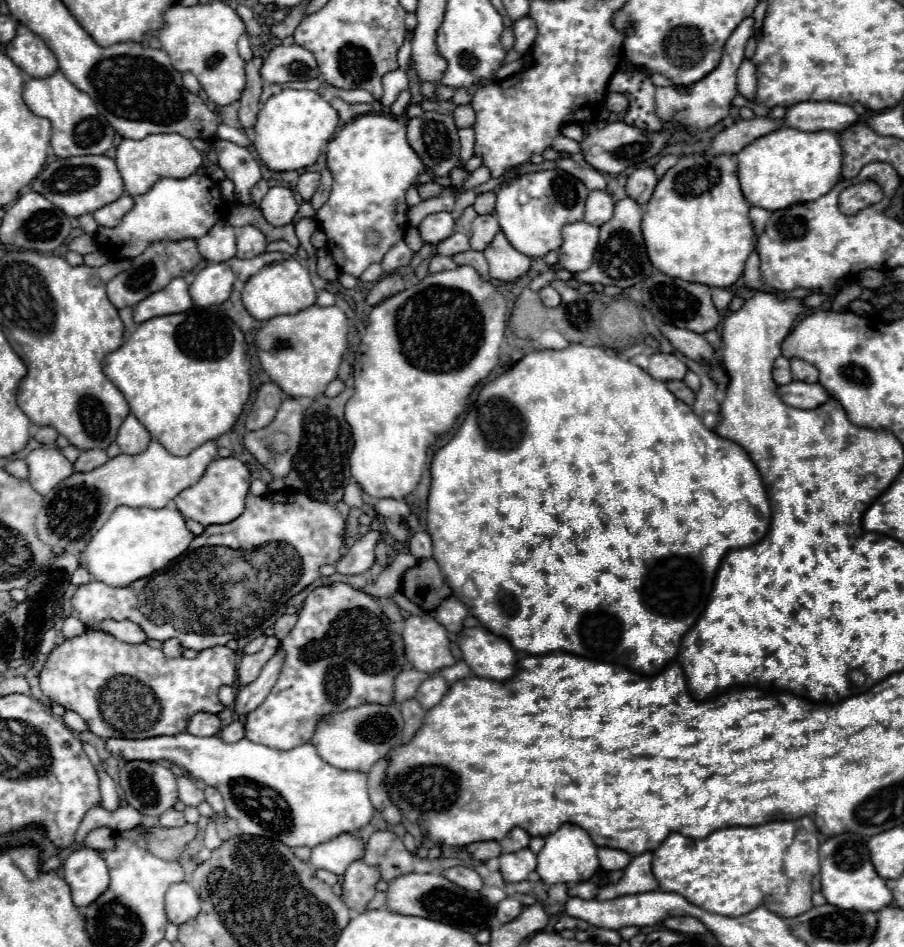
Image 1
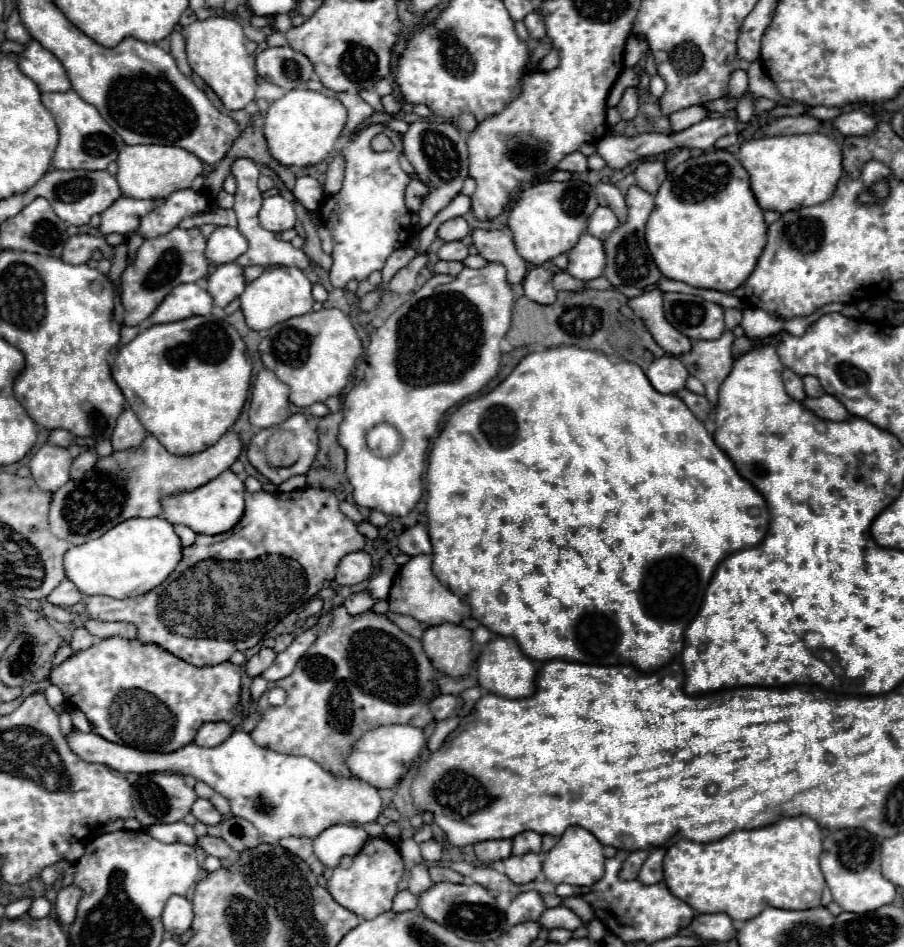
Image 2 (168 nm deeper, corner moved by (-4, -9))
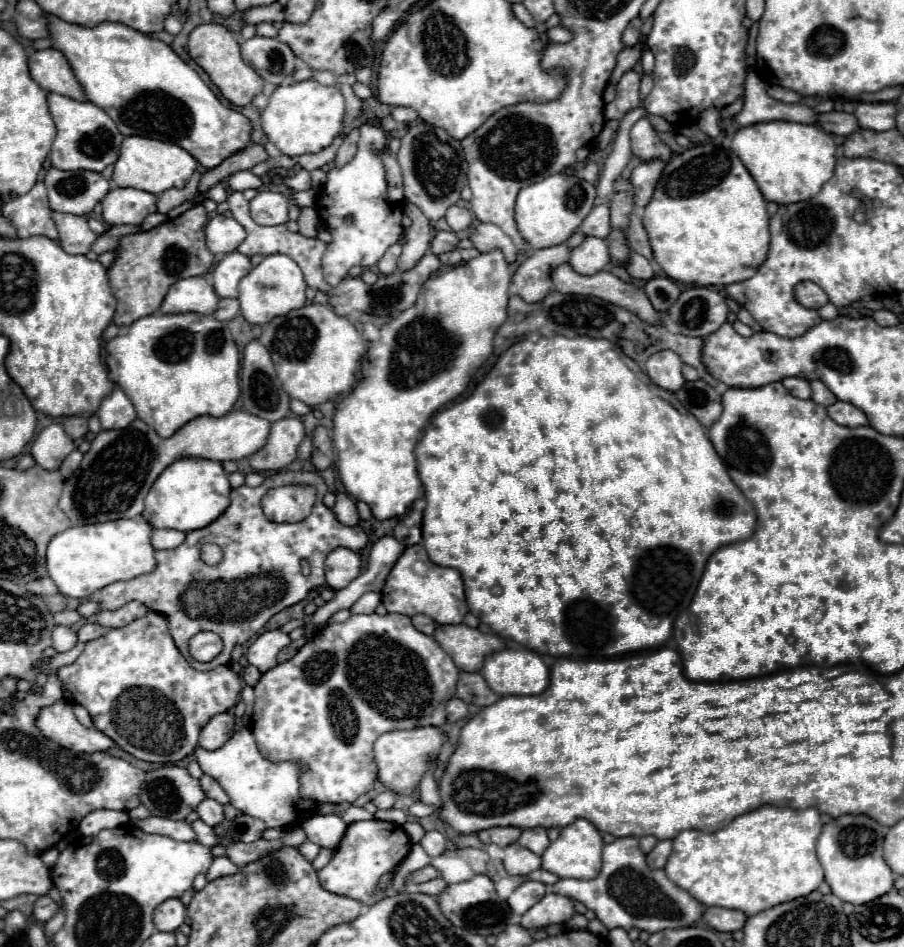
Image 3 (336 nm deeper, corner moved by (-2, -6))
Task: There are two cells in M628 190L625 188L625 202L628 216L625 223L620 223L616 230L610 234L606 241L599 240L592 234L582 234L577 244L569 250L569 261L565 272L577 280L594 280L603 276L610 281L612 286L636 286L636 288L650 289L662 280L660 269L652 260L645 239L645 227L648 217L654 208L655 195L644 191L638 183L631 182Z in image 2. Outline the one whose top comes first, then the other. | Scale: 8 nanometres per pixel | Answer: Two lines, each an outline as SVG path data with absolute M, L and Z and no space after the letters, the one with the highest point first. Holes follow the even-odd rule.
M631 182L628 190L625 188L625 202L628 208L628 216L625 223L620 223L616 230L603 241L606 254L606 268L603 275L612 286L636 286L636 288L650 289L662 280L660 269L652 260L645 239L645 227L648 217L654 208L655 195L644 191L638 183Z
M582 234L577 244L568 253L569 261L565 272L577 280L594 280L603 276L606 268L606 254L603 241L592 234Z

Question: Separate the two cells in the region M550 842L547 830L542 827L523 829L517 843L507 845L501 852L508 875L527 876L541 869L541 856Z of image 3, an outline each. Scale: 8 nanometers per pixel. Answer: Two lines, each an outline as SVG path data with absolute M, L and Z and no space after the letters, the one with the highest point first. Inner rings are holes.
M538 827L523 829L517 842L518 845L523 848L530 849L530 851L536 853L536 855L542 856L551 841L547 835L547 830L542 827Z
M518 842L507 845L501 853L508 875L527 876L536 869L541 869L541 856L518 845Z

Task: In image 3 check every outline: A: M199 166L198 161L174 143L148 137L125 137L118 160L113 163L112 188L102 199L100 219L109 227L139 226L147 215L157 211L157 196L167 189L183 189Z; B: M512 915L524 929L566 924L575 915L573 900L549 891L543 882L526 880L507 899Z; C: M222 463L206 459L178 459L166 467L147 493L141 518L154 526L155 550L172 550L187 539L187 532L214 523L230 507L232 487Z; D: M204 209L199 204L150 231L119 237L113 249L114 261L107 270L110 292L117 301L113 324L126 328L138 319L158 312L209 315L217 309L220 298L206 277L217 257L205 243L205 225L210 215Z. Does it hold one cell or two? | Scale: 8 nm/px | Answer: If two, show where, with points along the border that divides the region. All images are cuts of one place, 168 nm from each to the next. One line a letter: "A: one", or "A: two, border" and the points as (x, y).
A: two, border (114, 186), (138, 188), (151, 192), (156, 196)
B: two, border (548, 890), (540, 900), (517, 918)
C: two, border (155, 528), (176, 528), (186, 532)
D: two, border (205, 276), (187, 276), (176, 280), (168, 288), (161, 300), (159, 311)

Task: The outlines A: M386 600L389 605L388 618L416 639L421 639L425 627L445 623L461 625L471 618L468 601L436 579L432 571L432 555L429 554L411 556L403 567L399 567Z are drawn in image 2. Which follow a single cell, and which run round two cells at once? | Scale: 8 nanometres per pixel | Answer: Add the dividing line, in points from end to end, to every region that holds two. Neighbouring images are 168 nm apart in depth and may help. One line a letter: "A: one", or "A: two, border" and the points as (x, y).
A: two, border (389, 611), (397, 614), (411, 614), (425, 626)

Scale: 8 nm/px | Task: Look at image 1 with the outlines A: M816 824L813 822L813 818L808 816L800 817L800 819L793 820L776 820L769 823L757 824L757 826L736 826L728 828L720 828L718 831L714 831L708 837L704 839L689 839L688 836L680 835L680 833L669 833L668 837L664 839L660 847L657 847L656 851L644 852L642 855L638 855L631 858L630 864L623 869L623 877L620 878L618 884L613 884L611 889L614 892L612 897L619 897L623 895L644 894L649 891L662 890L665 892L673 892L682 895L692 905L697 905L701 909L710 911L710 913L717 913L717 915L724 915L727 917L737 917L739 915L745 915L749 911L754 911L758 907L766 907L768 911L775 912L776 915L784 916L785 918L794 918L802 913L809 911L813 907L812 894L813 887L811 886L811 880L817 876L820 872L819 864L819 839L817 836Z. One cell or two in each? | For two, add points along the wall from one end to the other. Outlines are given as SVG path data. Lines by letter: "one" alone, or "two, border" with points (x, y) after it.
A: two, border (653, 852), (650, 868), (659, 889)

